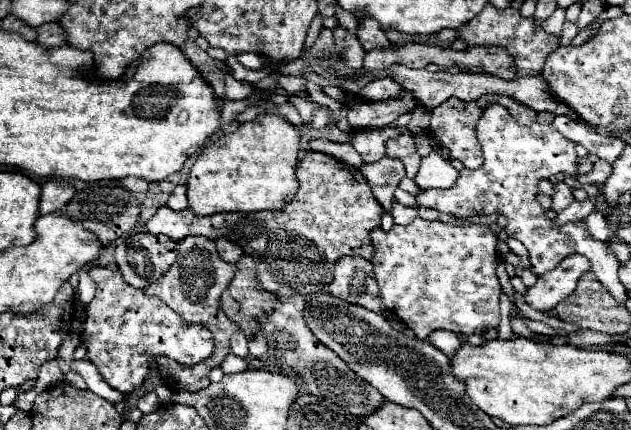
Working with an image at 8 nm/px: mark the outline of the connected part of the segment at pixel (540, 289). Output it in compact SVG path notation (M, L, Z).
M571 254L571 256L563 258L557 264L557 268L539 276L537 284L533 288L529 288L523 294L523 298L535 310L549 310L549 308L557 306L563 298L571 296L579 278L589 270L591 270L589 258L585 258L581 254Z

